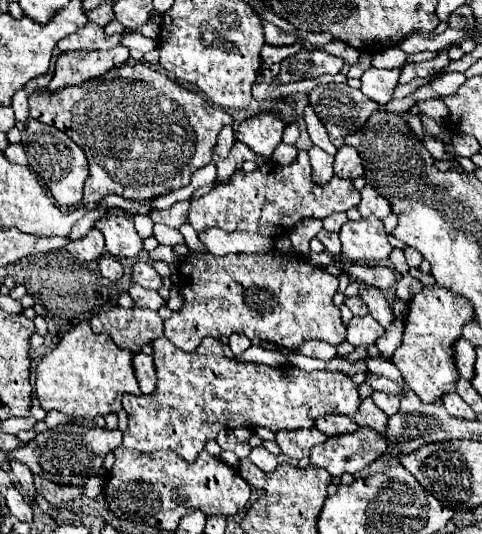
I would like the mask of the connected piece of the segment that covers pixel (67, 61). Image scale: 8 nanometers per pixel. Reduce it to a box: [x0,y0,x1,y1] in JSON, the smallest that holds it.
[48,46,130,92]

